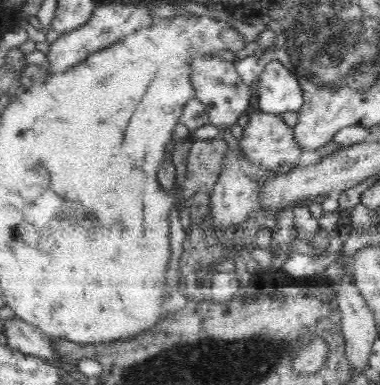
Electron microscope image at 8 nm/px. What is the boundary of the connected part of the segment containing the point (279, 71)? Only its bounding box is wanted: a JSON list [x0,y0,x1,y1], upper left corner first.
[258,57,303,113]

